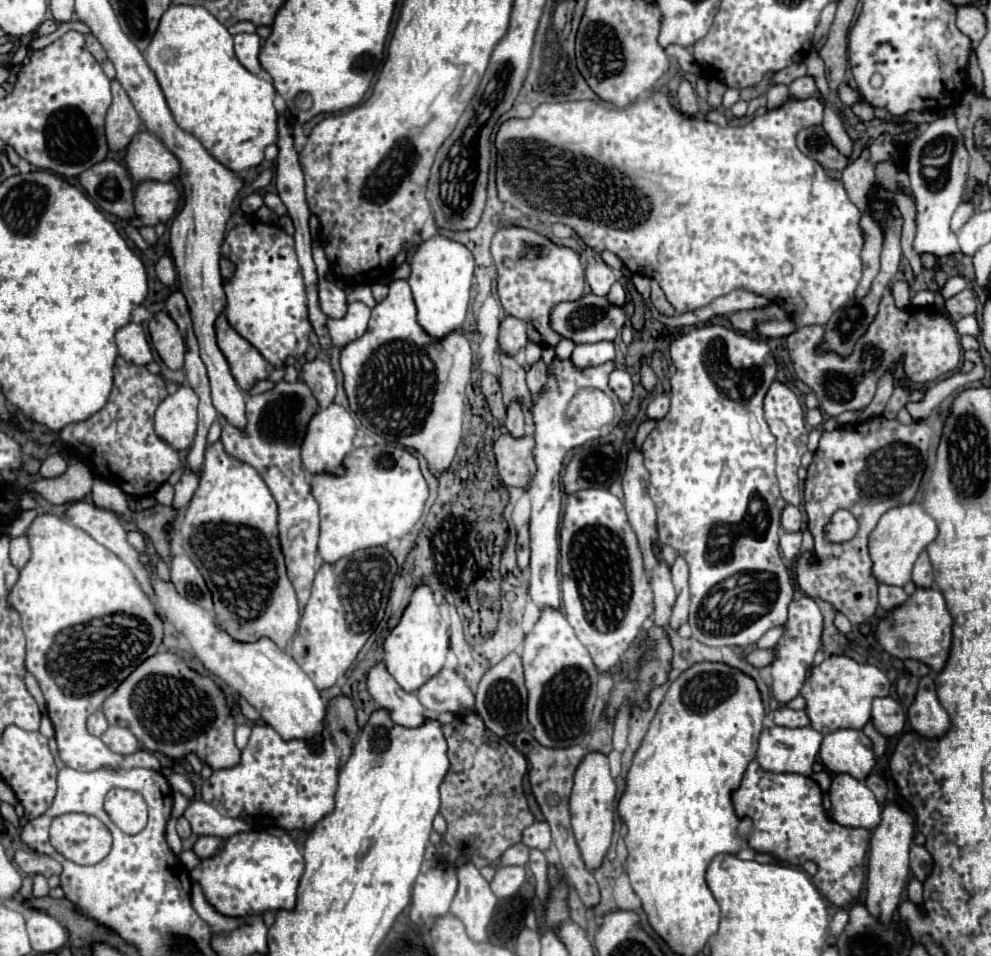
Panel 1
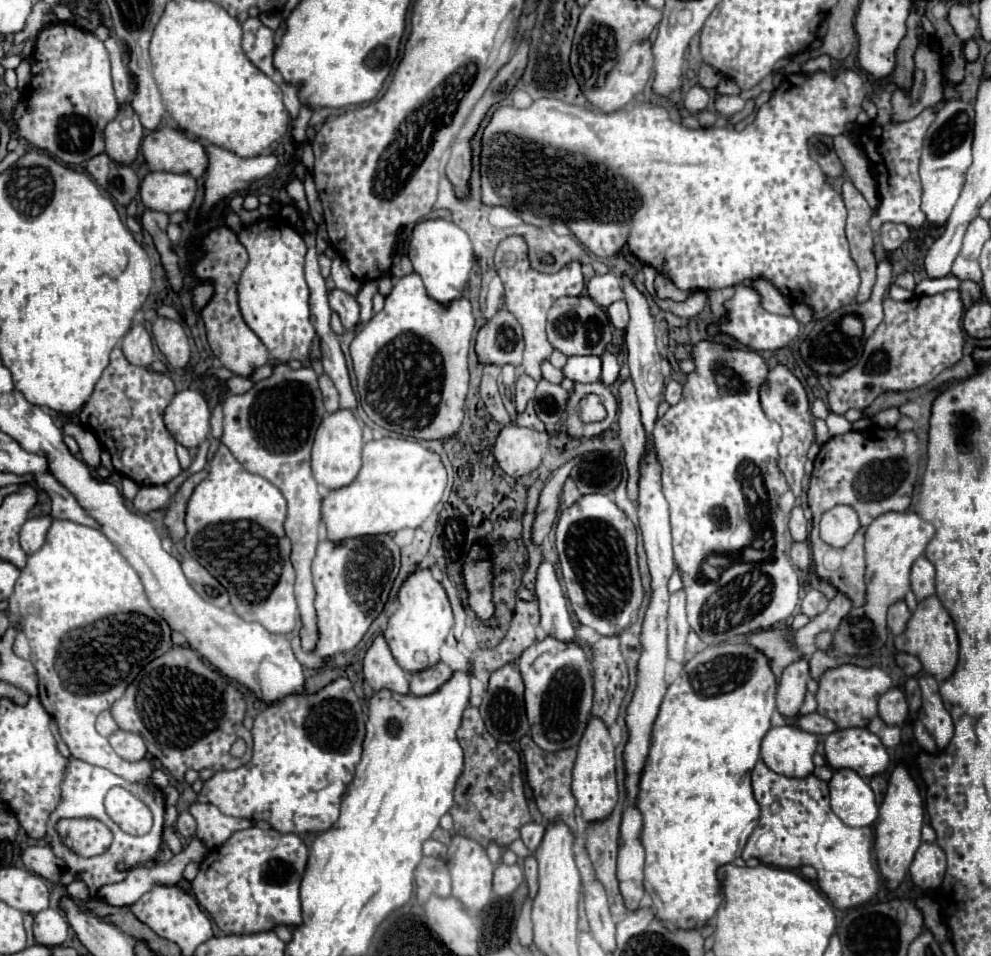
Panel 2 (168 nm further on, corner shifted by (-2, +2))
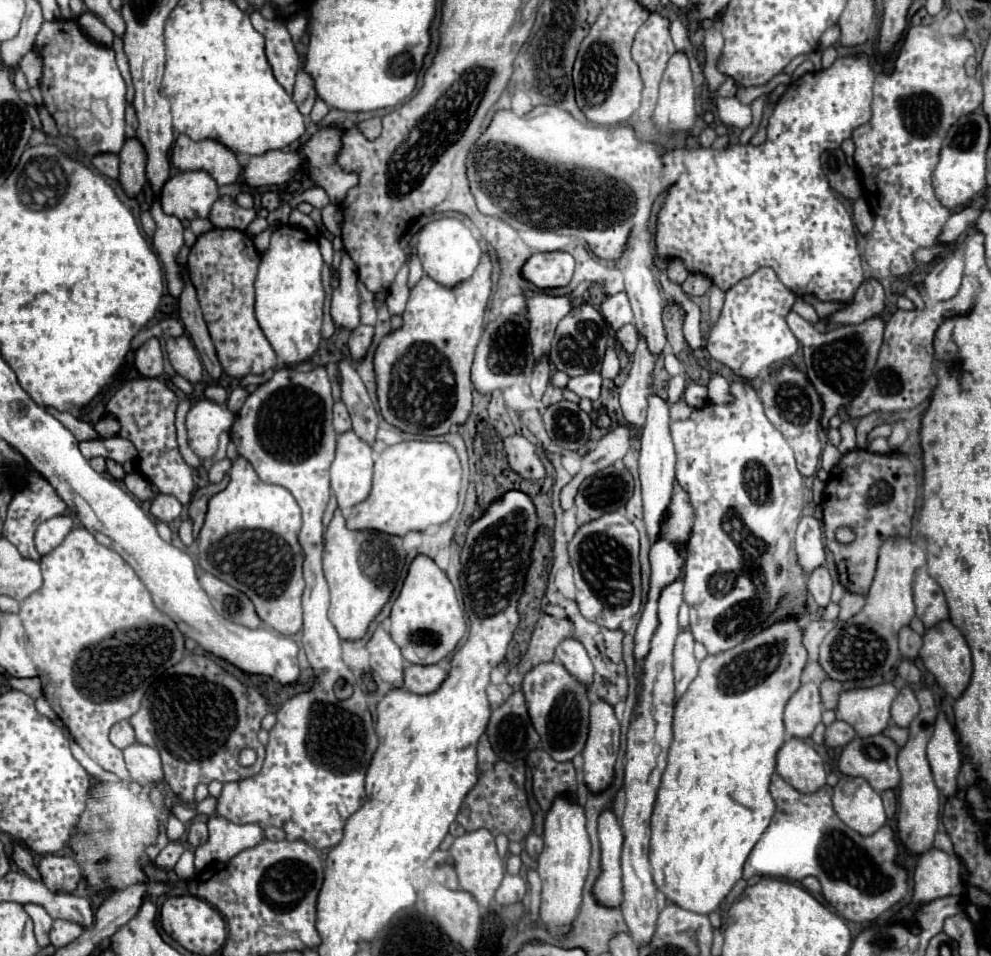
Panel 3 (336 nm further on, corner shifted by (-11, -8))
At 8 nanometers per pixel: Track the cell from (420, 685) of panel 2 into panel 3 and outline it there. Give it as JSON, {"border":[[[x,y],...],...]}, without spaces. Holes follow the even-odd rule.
{"border":[[[439,663],[435,665],[407,665],[403,671],[403,689],[419,695],[437,691],[437,687],[447,677],[447,669]]]}

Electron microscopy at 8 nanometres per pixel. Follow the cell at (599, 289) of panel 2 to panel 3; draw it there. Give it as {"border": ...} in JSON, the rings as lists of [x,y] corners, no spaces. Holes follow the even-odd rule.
{"border":[[[617,293],[613,297],[607,297],[603,303],[601,303],[601,313],[605,317],[605,321],[615,329],[619,331],[621,327],[629,325],[633,321],[633,311],[631,311],[631,305],[629,305],[629,299],[625,293]]]}

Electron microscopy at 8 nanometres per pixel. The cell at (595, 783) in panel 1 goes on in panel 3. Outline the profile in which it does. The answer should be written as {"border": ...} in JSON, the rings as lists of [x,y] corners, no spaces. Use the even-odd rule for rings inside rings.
{"border":[[[605,699],[591,701],[589,737],[583,749],[585,783],[589,791],[603,791],[613,781],[613,765],[619,749],[619,721]]]}

